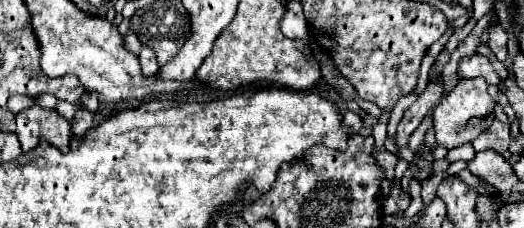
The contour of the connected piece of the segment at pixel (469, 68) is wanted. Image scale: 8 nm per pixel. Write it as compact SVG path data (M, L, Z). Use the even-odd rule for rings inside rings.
M480 54L462 58L462 60L458 62L458 74L460 74L462 78L482 76L488 84L500 84L500 78L498 78L498 74L494 72L490 60L486 60L486 58L480 56Z

